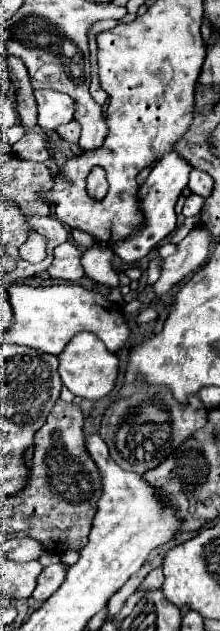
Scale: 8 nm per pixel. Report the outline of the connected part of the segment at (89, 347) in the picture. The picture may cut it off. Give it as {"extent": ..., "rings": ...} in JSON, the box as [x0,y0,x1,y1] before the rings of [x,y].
{"extent":[59,333,119,401],"rings":[[[79,333],[75,339],[69,341],[65,351],[59,355],[59,375],[63,385],[77,397],[89,399],[89,401],[99,401],[107,397],[117,381],[119,375],[119,359],[111,351],[107,351],[105,343],[91,333]]]}

